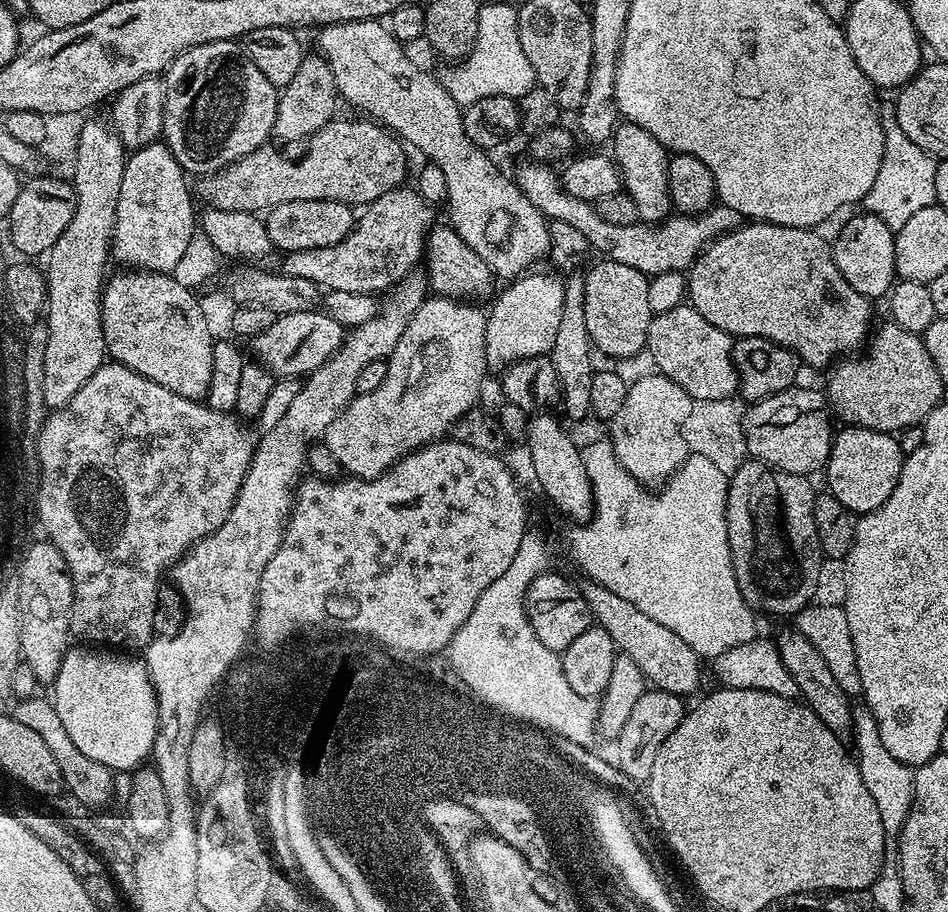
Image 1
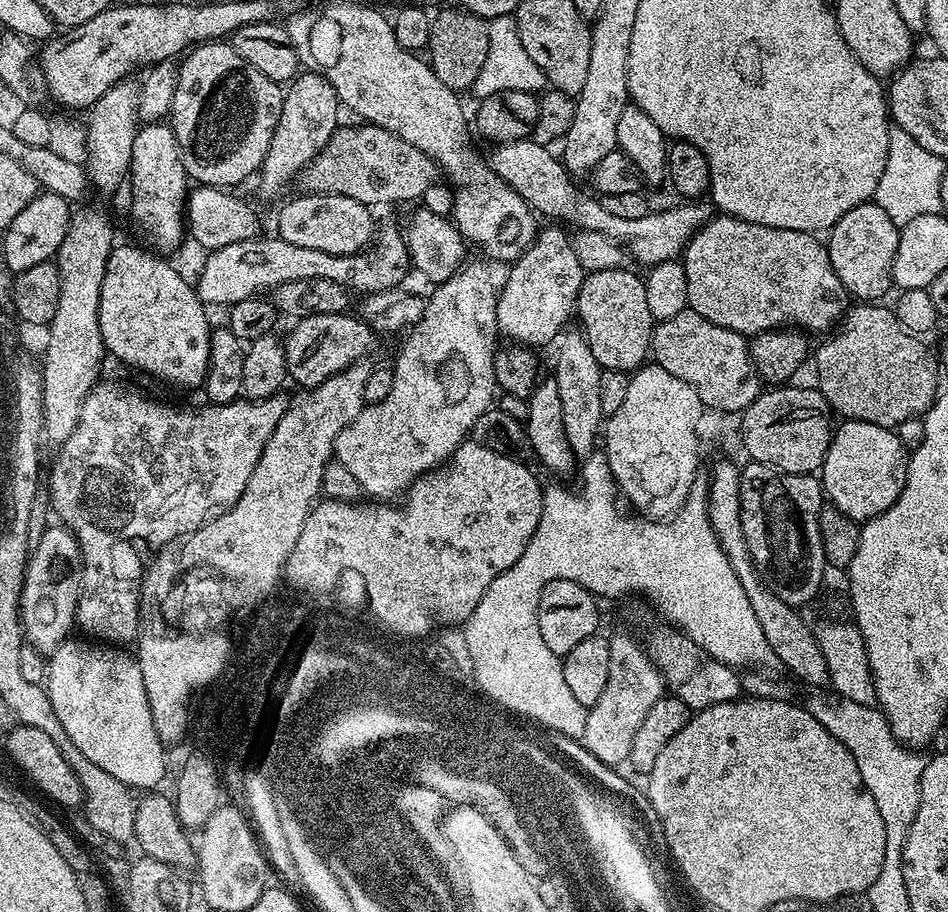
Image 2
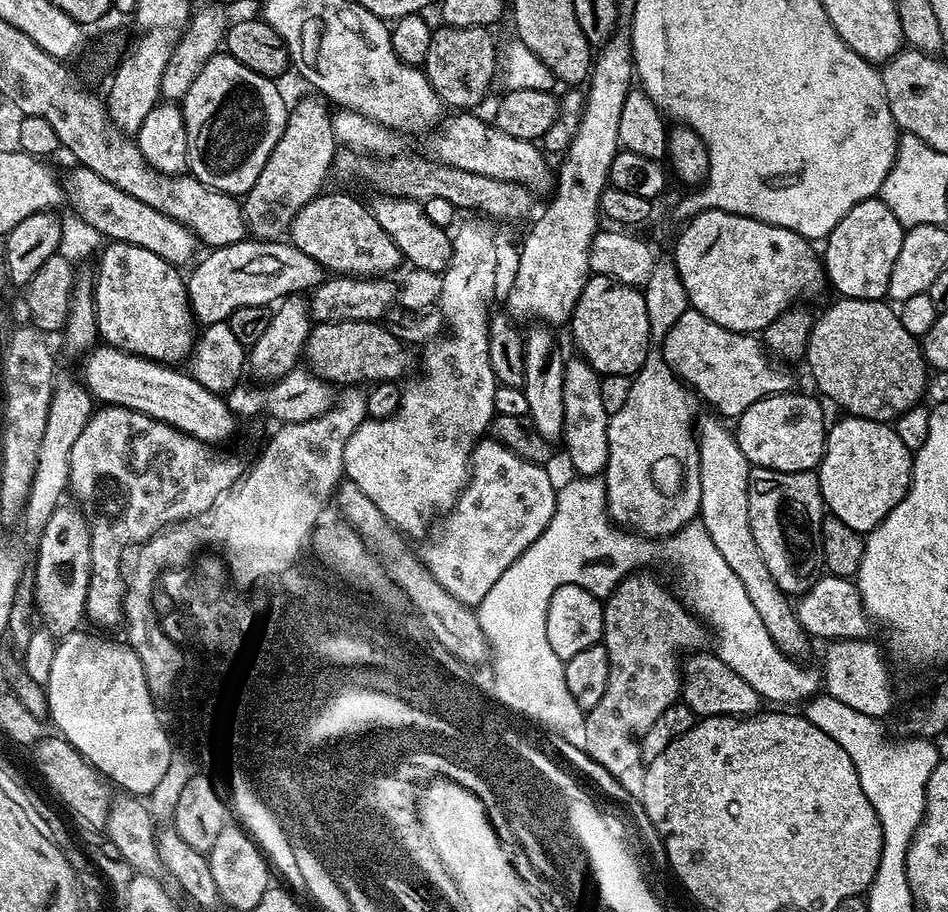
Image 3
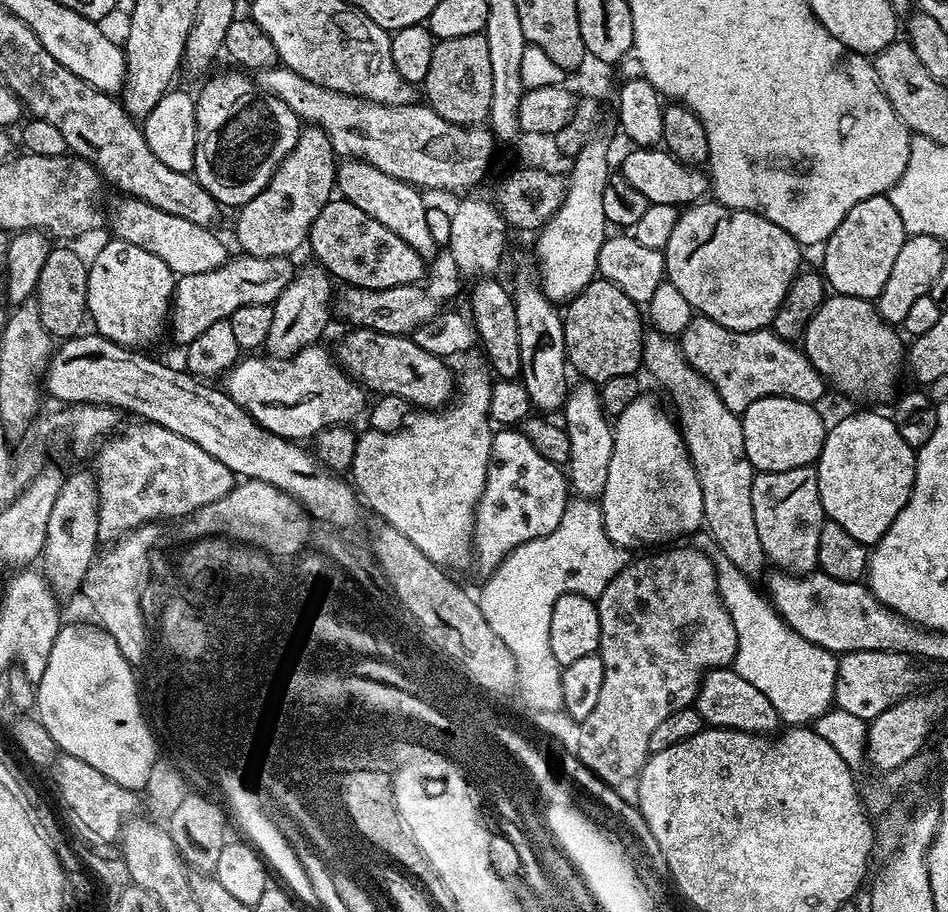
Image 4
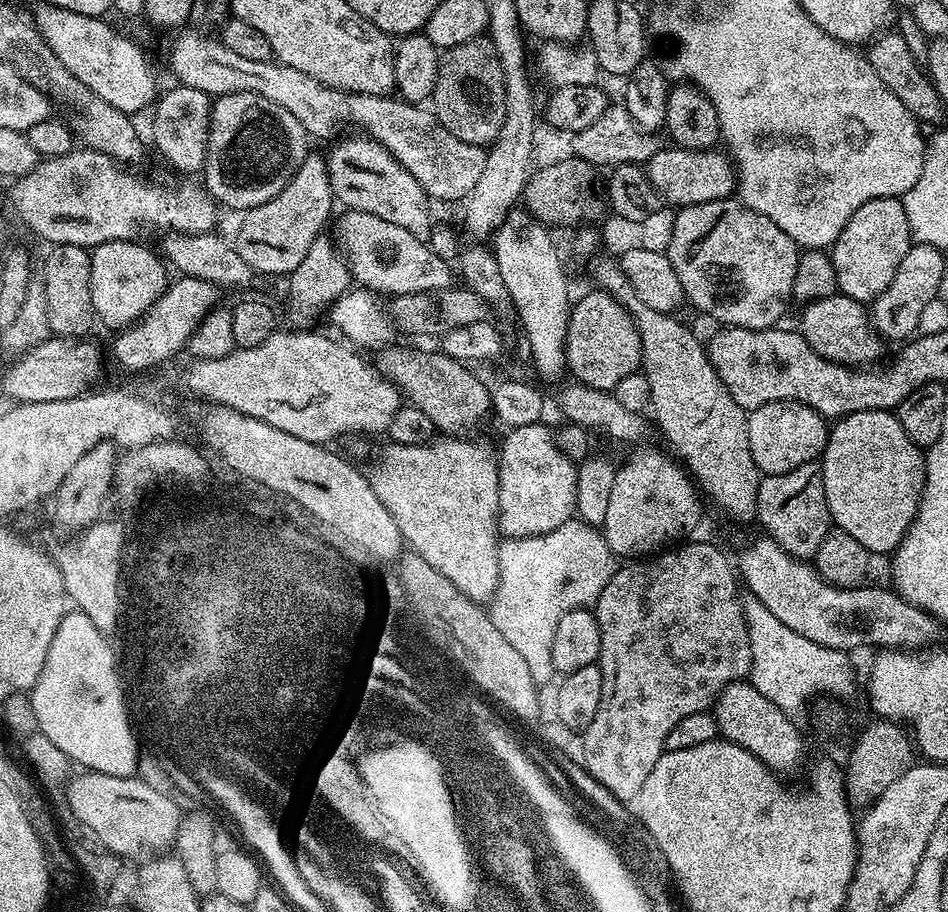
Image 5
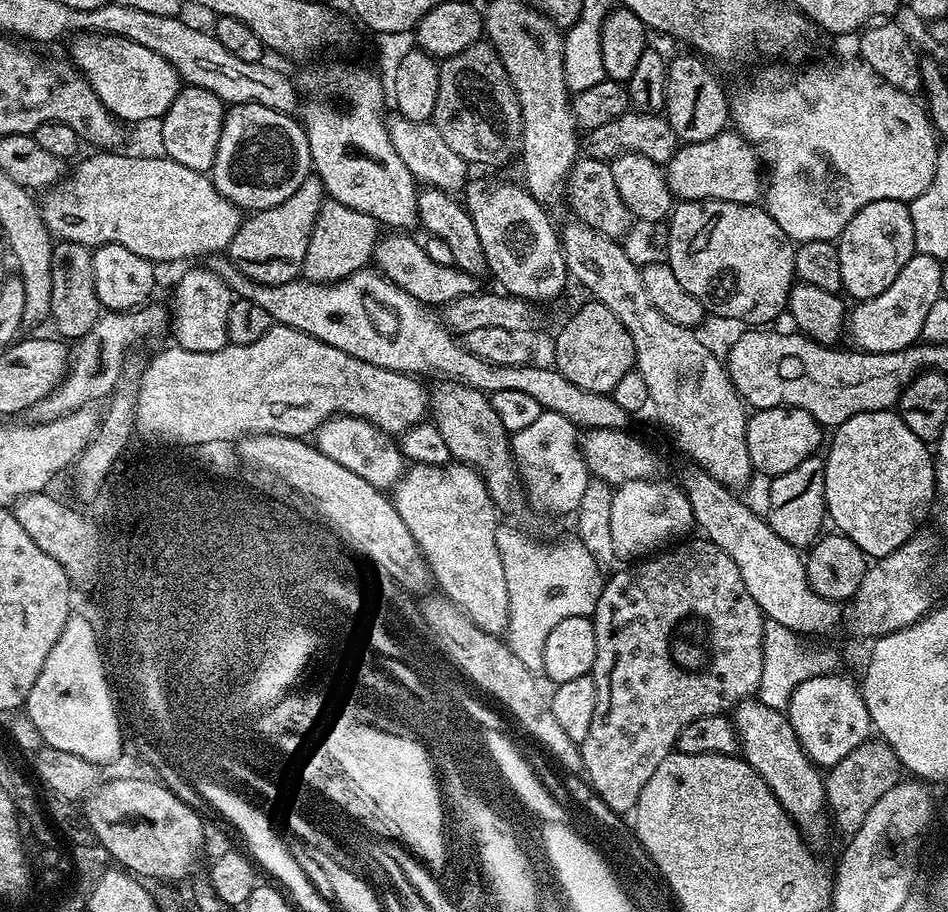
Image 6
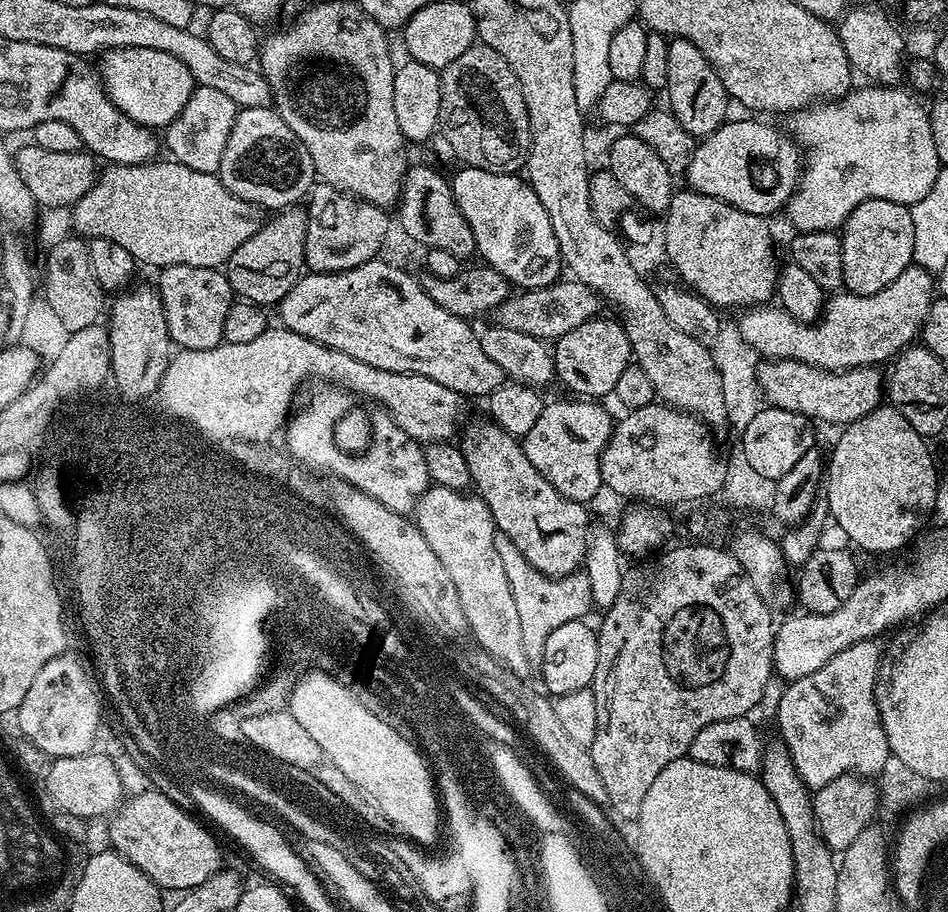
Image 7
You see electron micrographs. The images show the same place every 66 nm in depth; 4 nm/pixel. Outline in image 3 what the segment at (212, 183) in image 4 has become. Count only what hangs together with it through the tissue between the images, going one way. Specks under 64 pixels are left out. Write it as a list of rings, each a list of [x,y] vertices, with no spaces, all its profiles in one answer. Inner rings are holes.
[[[217,54],[208,57],[208,61],[198,70],[194,82],[190,82],[190,88],[186,90],[182,101],[188,139],[188,172],[191,175],[206,186],[237,198],[252,189],[286,130],[290,104],[284,101],[276,84],[279,83],[273,77],[254,74],[250,66],[242,66],[242,62],[233,56]]]

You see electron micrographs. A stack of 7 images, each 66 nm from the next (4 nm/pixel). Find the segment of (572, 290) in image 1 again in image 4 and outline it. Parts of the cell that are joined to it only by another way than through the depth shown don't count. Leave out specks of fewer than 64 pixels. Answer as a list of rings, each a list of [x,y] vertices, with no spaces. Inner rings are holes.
[[[579,381],[569,389],[562,409],[562,424],[570,439],[570,454],[566,474],[571,489],[583,499],[601,497],[606,486],[608,467],[613,450],[613,425],[601,406],[599,387],[592,381]]]

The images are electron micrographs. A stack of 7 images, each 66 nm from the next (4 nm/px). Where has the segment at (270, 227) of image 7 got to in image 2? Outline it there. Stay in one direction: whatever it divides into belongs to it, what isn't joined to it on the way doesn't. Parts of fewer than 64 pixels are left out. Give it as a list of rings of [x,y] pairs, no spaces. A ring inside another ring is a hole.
[[[304,70],[296,79],[287,85],[282,102],[282,114],[278,118],[278,126],[274,130],[274,138],[270,138],[270,150],[266,150],[264,163],[260,165],[258,181],[260,180],[260,192],[264,196],[276,196],[288,183],[295,181],[300,173],[312,163],[314,157],[330,142],[330,138],[336,133],[342,105],[334,86],[325,76],[315,70]]]

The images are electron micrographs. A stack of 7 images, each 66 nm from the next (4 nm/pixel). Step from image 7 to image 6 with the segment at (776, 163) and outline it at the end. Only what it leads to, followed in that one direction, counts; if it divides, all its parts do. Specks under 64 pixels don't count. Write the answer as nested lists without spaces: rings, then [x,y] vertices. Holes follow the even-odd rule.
[[[735,130],[719,132],[706,142],[681,143],[666,166],[668,185],[677,201],[721,200],[755,204],[761,199],[762,161],[752,144]]]

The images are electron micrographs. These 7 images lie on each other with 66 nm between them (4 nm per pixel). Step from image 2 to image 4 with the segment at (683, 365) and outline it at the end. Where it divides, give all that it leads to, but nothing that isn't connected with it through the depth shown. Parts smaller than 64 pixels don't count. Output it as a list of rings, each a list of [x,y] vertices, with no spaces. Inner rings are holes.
[[[697,315],[679,335],[678,343],[686,362],[716,387],[722,402],[734,413],[742,414],[750,402],[767,396],[785,396],[807,404],[816,404],[824,396],[826,381],[814,370],[806,353],[768,328],[757,332],[726,330],[726,326]]]

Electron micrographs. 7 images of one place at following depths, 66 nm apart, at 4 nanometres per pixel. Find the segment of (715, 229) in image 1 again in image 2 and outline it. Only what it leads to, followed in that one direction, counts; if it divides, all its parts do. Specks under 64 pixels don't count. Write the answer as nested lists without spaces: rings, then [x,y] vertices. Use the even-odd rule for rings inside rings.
[[[531,138],[516,140],[512,144],[501,144],[491,149],[490,163],[493,172],[506,181],[513,190],[527,202],[533,213],[539,214],[541,217],[549,216],[549,221],[564,222],[573,224],[574,229],[579,231],[598,231],[599,234],[604,234],[606,238],[612,239],[616,244],[620,244],[624,248],[627,255],[632,260],[636,259],[640,264],[645,266],[653,266],[658,263],[666,262],[667,260],[675,260],[683,253],[684,248],[690,242],[690,238],[694,238],[694,234],[704,224],[707,224],[714,215],[714,208],[711,203],[705,202],[680,202],[677,208],[668,208],[665,212],[656,212],[649,210],[642,218],[618,218],[615,214],[609,214],[606,211],[606,206],[600,204],[599,199],[591,191],[583,192],[579,188],[577,181],[569,176],[564,169],[563,159],[552,157],[553,149],[551,147],[534,142]]]

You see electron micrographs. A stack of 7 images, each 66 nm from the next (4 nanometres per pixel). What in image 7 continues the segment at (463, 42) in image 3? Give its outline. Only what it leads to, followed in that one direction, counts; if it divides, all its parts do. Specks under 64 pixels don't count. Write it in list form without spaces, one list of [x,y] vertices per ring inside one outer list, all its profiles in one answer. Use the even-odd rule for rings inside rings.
[[[479,42],[472,44],[470,50],[466,50],[466,54],[454,58],[450,66],[442,69],[440,89],[442,102],[438,132],[441,137],[444,135],[445,142],[452,147],[452,152],[461,160],[459,162],[461,165],[513,174],[519,173],[525,167],[528,147],[532,145],[526,98],[522,98],[522,90],[518,86],[518,78],[514,78],[514,70],[510,70],[506,58],[502,58],[498,50]]]

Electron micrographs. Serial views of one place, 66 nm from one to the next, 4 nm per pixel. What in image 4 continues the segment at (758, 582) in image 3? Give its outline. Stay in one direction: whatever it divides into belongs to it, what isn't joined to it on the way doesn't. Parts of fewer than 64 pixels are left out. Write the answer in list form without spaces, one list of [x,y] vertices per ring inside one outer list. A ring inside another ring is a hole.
[[[655,330],[644,337],[644,363],[652,380],[672,399],[676,407],[675,419],[689,458],[697,472],[702,488],[704,507],[703,527],[712,535],[715,547],[742,575],[756,578],[766,565],[762,542],[758,538],[758,526],[754,526],[752,505],[752,478],[754,469],[750,458],[746,458],[746,442],[742,438],[742,422],[737,413],[730,411],[718,390],[690,362],[686,362],[684,351],[671,336]]]

